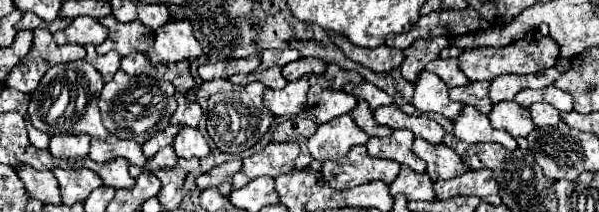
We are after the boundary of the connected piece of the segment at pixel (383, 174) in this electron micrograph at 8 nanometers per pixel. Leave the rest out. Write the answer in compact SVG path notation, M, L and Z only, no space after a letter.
M355 145L345 157L337 161L325 161L321 173L333 189L349 189L375 179L391 185L399 175L399 169L399 163L373 159L363 145Z

